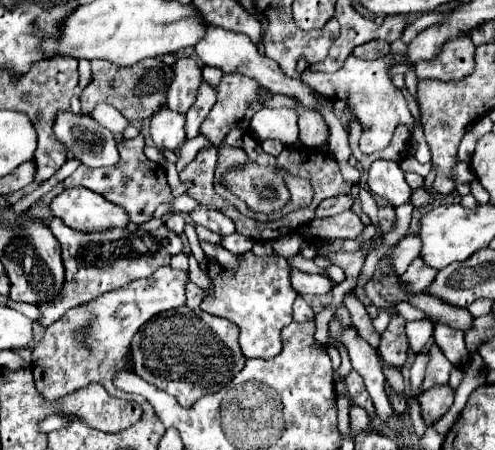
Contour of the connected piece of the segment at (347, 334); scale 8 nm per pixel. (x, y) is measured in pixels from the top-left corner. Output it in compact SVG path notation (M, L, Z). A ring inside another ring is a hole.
M332 319L328 323L328 331L330 331L330 337L334 341L340 341L340 343L346 345L352 367L362 375L362 379L366 383L366 389L368 389L368 393L374 401L376 415L382 421L390 419L394 411L388 403L388 395L384 391L384 373L382 373L384 363L378 357L376 349L370 343L366 343L354 327L344 327L344 325L340 325L338 319Z

